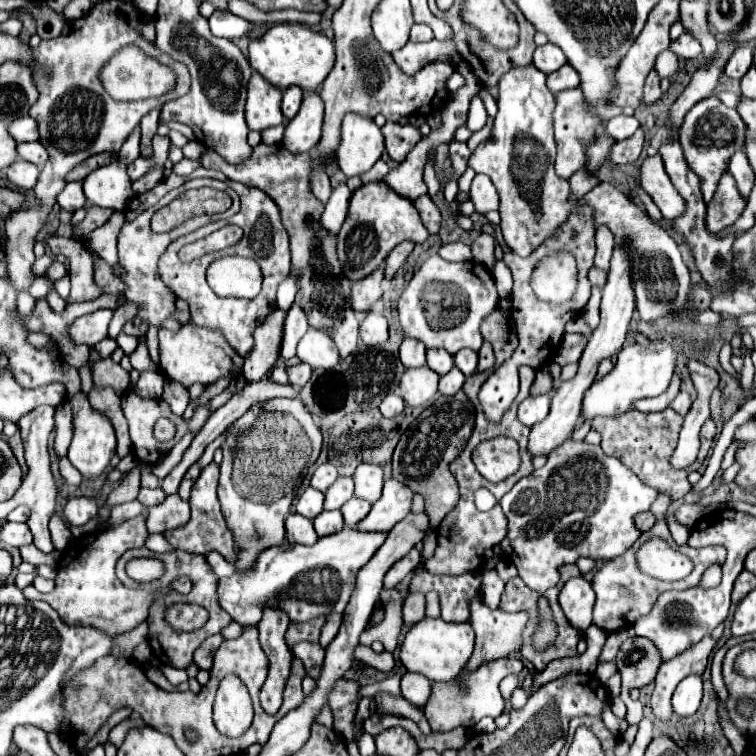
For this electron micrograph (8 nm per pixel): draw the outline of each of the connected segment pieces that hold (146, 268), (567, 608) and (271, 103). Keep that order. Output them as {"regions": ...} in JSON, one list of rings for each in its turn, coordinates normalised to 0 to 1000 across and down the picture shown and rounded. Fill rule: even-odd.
{"regions":[[[[235,249],[228,251],[228,254],[222,254],[220,262],[214,262],[214,265],[212,265],[206,272],[201,272],[198,278],[190,278],[188,283],[183,283],[177,291],[164,291],[164,299],[161,299],[159,310],[156,310],[156,352],[159,352],[156,368],[159,368],[159,370],[164,373],[164,378],[167,378],[167,384],[164,384],[167,399],[172,399],[172,402],[177,402],[177,405],[183,407],[183,421],[188,421],[196,431],[214,434],[217,423],[222,423],[222,421],[228,421],[228,423],[233,423],[233,426],[238,426],[238,429],[251,426],[251,413],[241,413],[241,410],[233,405],[235,392],[214,373],[214,368],[212,368],[212,362],[209,362],[209,341],[214,339],[214,333],[220,331],[220,325],[222,325],[230,315],[235,315],[238,307],[254,307],[254,304],[259,304],[262,299],[267,299],[267,296],[272,296],[272,294],[291,291],[291,288],[304,288],[304,286],[310,286],[310,283],[315,280],[315,275],[317,275],[317,270],[315,270],[315,257],[312,257],[307,249],[288,249],[288,251],[302,254],[304,262],[307,262],[307,272],[304,272],[296,283],[254,286],[254,288],[249,288],[246,294],[241,294],[238,299],[233,299],[230,304],[220,307],[220,310],[204,310],[204,307],[198,304],[198,291],[201,291],[201,286],[204,286],[212,275],[222,272],[228,265],[235,262],[235,257],[241,257],[241,254],[235,254]]],[[[772,762],[754,765],[741,780],[741,802],[759,825],[759,831],[775,833],[783,825],[783,804],[786,804],[786,780]]],[[[341,95],[333,98],[328,108],[328,130],[325,130],[325,161],[331,172],[352,172],[376,161],[370,146],[373,119],[349,106]]]]}

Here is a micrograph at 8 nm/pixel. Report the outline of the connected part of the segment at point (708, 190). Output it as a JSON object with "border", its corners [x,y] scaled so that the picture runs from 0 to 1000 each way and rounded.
{"border":[[[939,127],[934,132],[921,135],[913,148],[905,153],[905,161],[899,167],[899,190],[905,196],[905,206],[910,220],[926,233],[926,249],[931,257],[931,267],[937,270],[947,254],[950,238],[955,228],[963,222],[963,212],[974,196],[981,196],[987,180],[987,167],[979,156],[979,151],[971,143],[958,140],[947,127]]]}

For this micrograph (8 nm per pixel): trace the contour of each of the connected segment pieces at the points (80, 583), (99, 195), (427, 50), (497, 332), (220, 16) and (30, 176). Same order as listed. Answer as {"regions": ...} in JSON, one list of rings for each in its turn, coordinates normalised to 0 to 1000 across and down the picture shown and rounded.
{"regions":[[[[188,680],[135,704],[101,712],[82,730],[71,783],[53,786],[45,775],[37,775],[32,778],[32,786],[34,791],[63,796],[87,825],[124,825],[127,831],[138,831],[148,839],[169,836],[196,817],[198,799],[209,791],[209,783],[167,778],[153,762],[153,743],[167,728],[193,722],[193,712],[193,688]]],[[[151,212],[114,233],[111,257],[119,270],[132,275],[146,275],[153,280],[167,278],[175,265],[175,238],[167,228],[167,217]]],[[[598,48],[593,50],[593,56],[561,56],[561,58],[540,56],[534,63],[524,66],[519,77],[534,98],[545,101],[574,79],[595,79],[601,69],[603,69],[603,58]]],[[[656,410],[651,418],[646,418],[646,423],[640,423],[635,437],[638,437],[638,444],[653,458],[653,471],[656,471],[653,484],[661,484],[667,476],[677,471],[677,466],[685,458],[685,447],[672,418]]],[[[286,13],[278,24],[278,40],[283,48],[291,48],[291,50],[302,50],[302,53],[310,53],[315,48],[323,48],[328,45],[331,40],[331,29],[323,26],[323,24],[315,24],[299,13]]],[[[21,212],[11,225],[8,225],[8,233],[16,243],[32,249],[32,251],[40,251],[45,249],[48,238],[50,238],[50,230],[53,230],[53,222],[48,217],[40,217],[40,214],[32,214],[32,212]]]]}

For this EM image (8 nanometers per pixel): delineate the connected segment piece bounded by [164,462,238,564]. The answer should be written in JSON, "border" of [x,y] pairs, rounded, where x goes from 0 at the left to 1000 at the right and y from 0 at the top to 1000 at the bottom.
{"border":[[[278,611],[272,619],[267,619],[267,627],[254,646],[254,656],[251,656],[254,685],[251,685],[251,693],[243,696],[243,698],[233,698],[228,704],[217,704],[217,709],[230,725],[238,725],[238,728],[246,728],[246,730],[254,730],[254,733],[267,733],[267,735],[272,735],[278,730],[291,730],[299,738],[299,743],[312,746],[315,725],[312,725],[307,701],[299,696],[299,688],[291,677],[286,643],[288,643],[288,614]]]}

